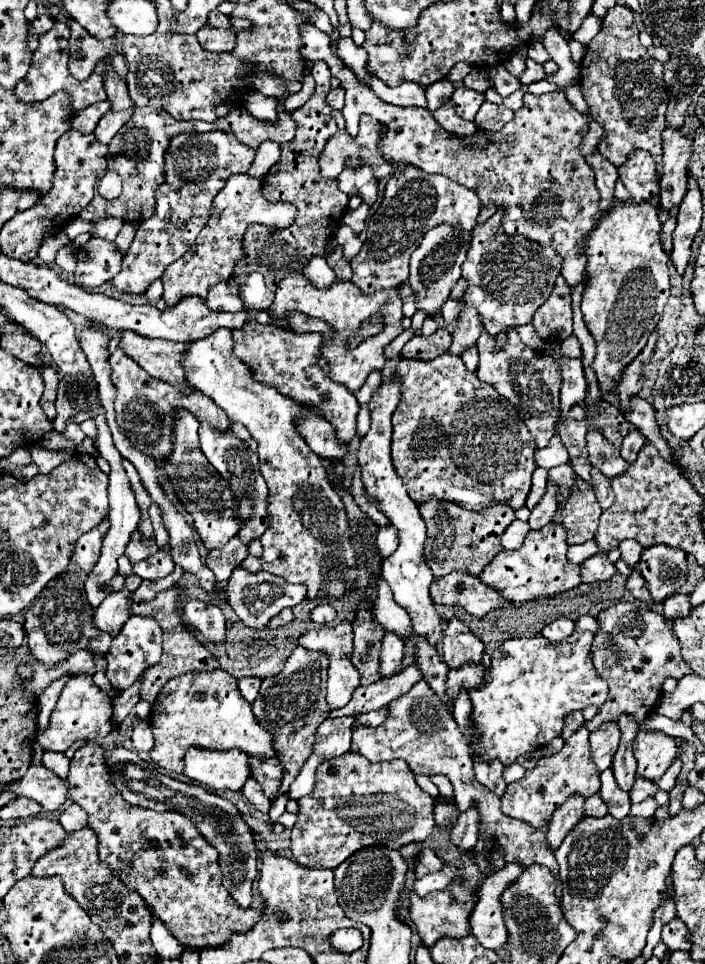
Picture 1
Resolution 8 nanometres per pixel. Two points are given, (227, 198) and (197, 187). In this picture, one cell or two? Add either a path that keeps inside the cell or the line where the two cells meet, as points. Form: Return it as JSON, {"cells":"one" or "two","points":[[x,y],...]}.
{"cells":"two","points":[[201,231],[208,222],[213,198],[219,190],[223,189],[225,180],[232,177],[233,174],[247,173]]}

